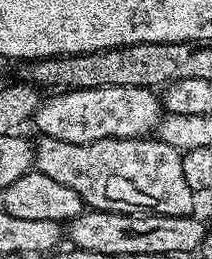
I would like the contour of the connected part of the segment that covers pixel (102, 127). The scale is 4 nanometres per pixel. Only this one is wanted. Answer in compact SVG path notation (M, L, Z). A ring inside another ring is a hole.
M95 87L94 89L64 89L43 100L36 110L34 124L41 136L86 145L90 141L110 139L142 139L151 136L160 126L162 99L151 87Z

